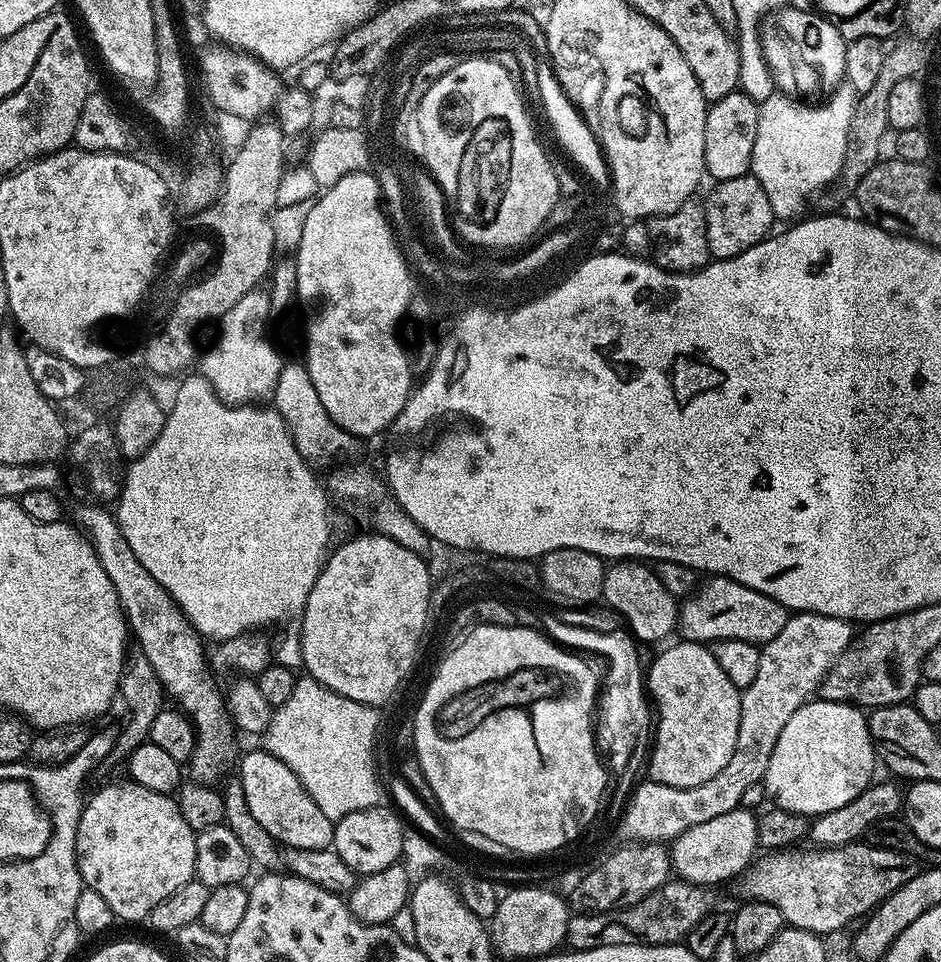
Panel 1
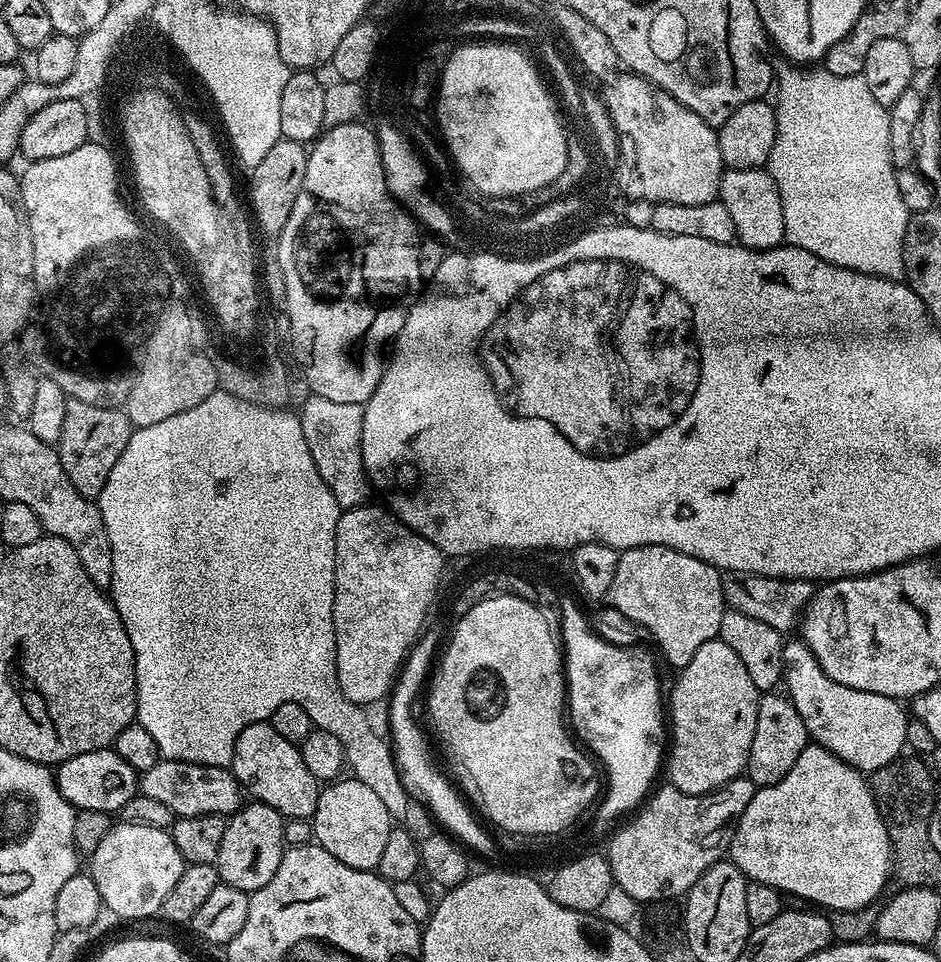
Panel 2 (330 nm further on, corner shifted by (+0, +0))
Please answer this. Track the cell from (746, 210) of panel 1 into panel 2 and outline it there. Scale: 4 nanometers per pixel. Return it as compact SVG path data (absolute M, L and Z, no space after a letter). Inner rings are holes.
M730 168L720 177L718 199L734 221L736 240L745 248L779 248L785 243L782 202L772 176L764 168Z

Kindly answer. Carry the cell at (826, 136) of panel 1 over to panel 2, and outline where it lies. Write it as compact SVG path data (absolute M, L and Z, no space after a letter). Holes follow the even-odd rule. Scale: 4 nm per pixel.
M792 66L789 72L779 73L778 87L775 89L776 100L774 99L774 107L776 109L776 137L774 138L774 150L770 154L768 163L766 165L766 171L772 176L773 182L776 184L776 189L780 195L780 201L782 202L782 222L784 223L784 238L785 241L793 248L801 248L806 250L810 254L814 254L818 258L822 258L827 264L837 264L839 268L849 268L855 272L864 272L868 276L883 276L885 280L893 282L899 281L901 277L905 275L904 270L904 235L908 229L908 221L910 219L910 213L906 205L902 202L902 194L898 194L898 186L896 185L896 168L892 162L892 155L890 154L890 118L888 117L888 109L883 108L882 105L874 98L874 94L870 94L870 86L866 86L863 75L856 75L850 77L839 77L836 72L831 70L824 70L825 72L808 72L812 70L801 70L799 67Z

